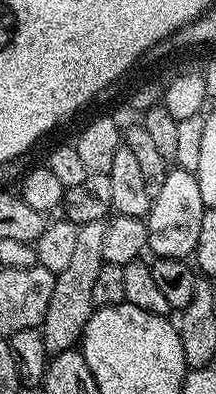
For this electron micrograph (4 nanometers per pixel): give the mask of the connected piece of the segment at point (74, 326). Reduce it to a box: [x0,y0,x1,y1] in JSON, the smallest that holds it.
[41,222,105,356]

